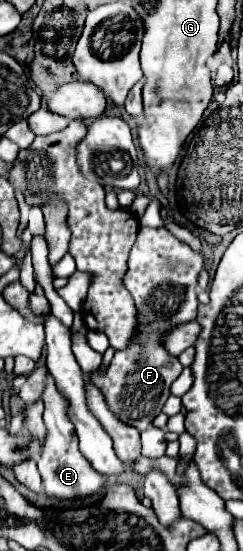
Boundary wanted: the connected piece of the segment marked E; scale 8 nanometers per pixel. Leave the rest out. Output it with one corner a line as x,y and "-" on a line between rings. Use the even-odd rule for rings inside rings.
47,376
47,388
43,392
43,402
45,402
43,420
47,426
47,436
45,436
45,444
43,444
43,452
37,462
37,468
39,468
41,480
43,480
45,494
49,498
55,498
57,502
81,500
81,498
97,494
105,486
105,476
99,474
89,464
89,460
79,452
77,434
73,430
73,424
69,422
69,416
65,414
65,406
69,406
69,402
65,402
65,398
61,398
61,394
57,394
57,388
53,388
51,376

